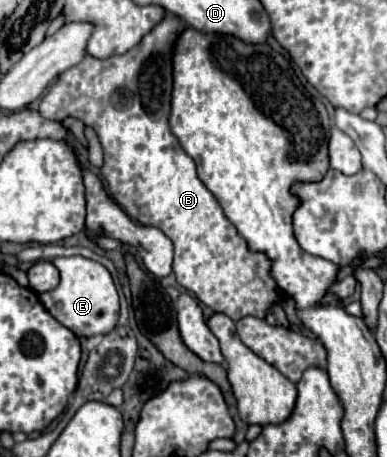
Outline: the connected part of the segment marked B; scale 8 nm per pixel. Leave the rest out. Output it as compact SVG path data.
M164 18L156 24L132 50L120 56L94 58L86 56L74 68L62 72L58 82L44 94L40 114L50 120L64 120L66 116L80 118L86 126L94 128L104 148L102 176L108 184L112 198L136 222L160 228L174 244L174 276L180 286L190 290L202 304L214 312L240 320L244 316L266 318L276 304L286 300L286 292L272 278L272 260L264 252L252 252L248 242L236 232L234 224L224 216L218 200L196 176L194 160L182 150L178 138L168 126L170 94L172 94L172 48L184 24L178 18Z

